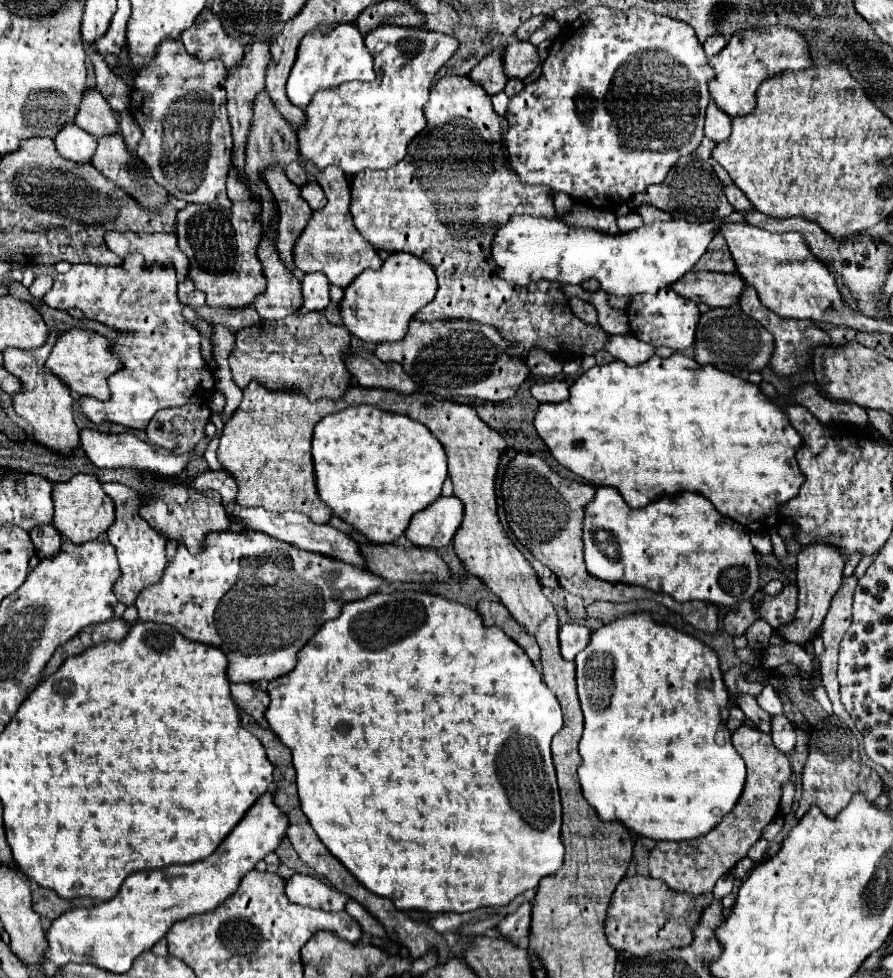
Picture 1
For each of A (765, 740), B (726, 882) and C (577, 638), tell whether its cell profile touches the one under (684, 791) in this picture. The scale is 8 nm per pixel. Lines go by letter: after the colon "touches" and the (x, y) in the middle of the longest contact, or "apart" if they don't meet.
A: touches (726, 812)
B: apart
C: touches (584, 646)

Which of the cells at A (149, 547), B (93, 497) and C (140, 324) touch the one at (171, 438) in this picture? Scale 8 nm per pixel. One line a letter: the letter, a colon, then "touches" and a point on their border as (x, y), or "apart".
A: apart
B: apart
C: touches (180, 405)

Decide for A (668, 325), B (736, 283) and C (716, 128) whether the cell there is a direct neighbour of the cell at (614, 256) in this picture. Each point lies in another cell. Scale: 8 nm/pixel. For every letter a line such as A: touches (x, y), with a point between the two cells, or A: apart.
A: touches (650, 293)
B: touches (681, 277)
C: apart

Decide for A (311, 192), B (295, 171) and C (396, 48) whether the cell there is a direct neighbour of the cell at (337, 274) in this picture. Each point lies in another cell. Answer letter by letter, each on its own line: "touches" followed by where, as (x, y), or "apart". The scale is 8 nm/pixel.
A: touches (324, 193)
B: touches (305, 170)
C: touches (326, 166)

